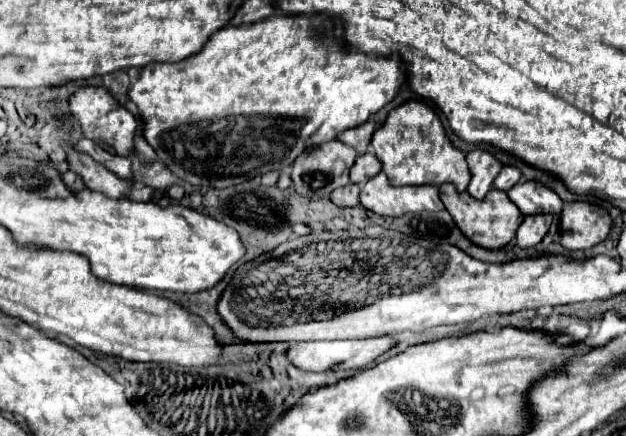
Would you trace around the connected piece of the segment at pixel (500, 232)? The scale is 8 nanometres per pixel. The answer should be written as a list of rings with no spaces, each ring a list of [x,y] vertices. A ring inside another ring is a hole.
[[[444,183],[440,185],[440,199],[446,205],[446,211],[452,215],[454,223],[460,227],[460,231],[468,239],[472,239],[472,243],[488,249],[500,249],[510,243],[524,219],[520,209],[508,199],[508,193],[500,189],[492,189],[484,199],[472,199],[468,191],[458,191],[454,185]]]

